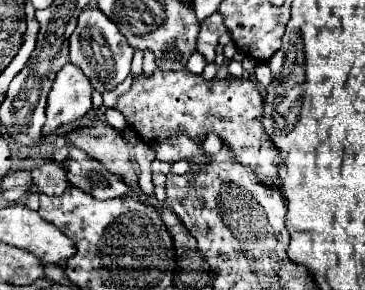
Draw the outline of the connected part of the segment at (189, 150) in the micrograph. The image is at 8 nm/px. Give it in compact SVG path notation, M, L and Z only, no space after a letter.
M157 68L151 76L141 72L139 78L133 80L131 90L117 98L115 108L125 116L135 136L155 150L157 160L161 162L173 164L175 160L187 158L191 160L189 172L201 172L209 166L211 154L205 152L199 136L217 134L229 156L251 168L263 184L275 188L281 184L277 176L281 150L273 144L273 140L269 140L269 136L265 136L265 128L261 128L265 98L253 80L237 76L205 80L203 74L193 74L189 70L161 72Z

